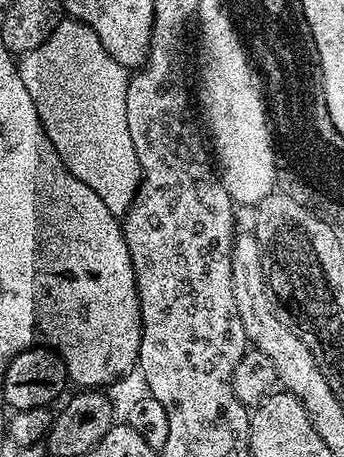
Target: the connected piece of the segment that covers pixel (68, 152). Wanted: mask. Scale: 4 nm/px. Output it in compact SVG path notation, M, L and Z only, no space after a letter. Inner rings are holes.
M64 19L48 36L46 43L19 58L18 68L22 83L26 83L26 91L30 91L30 99L34 99L34 107L38 107L44 133L50 143L54 143L54 151L58 151L64 166L82 179L82 183L86 183L86 187L90 187L90 191L94 191L112 213L127 213L128 206L140 190L142 170L126 123L129 74L124 66L108 54L106 47L102 47L98 35L89 25L75 19Z

